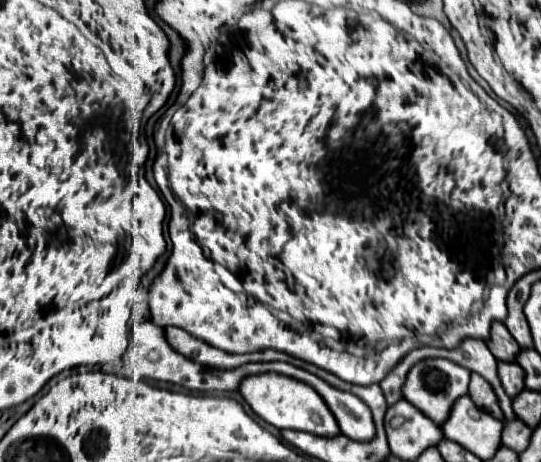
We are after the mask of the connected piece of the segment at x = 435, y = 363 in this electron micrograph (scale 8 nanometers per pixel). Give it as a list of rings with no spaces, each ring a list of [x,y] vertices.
[[[425,358],[425,360],[417,362],[409,370],[401,392],[403,392],[403,398],[409,400],[417,410],[421,410],[435,424],[441,424],[449,416],[449,410],[451,410],[453,402],[459,396],[465,396],[467,394],[469,374],[471,374],[469,370],[465,370],[463,366],[457,366],[451,360],[445,360],[445,358]]]

